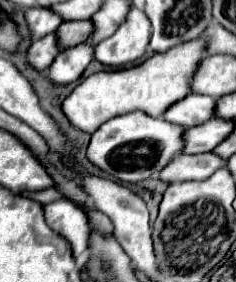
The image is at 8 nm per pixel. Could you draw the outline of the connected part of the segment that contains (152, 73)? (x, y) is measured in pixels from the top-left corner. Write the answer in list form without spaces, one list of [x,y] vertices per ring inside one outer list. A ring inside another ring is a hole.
[[[196,38],[186,44],[178,44],[162,54],[154,54],[144,64],[130,70],[92,74],[82,84],[78,84],[76,90],[64,100],[62,110],[76,128],[90,134],[106,120],[128,112],[142,110],[154,118],[162,116],[166,108],[190,94],[190,82],[202,58],[206,58],[206,44],[204,40]]]

